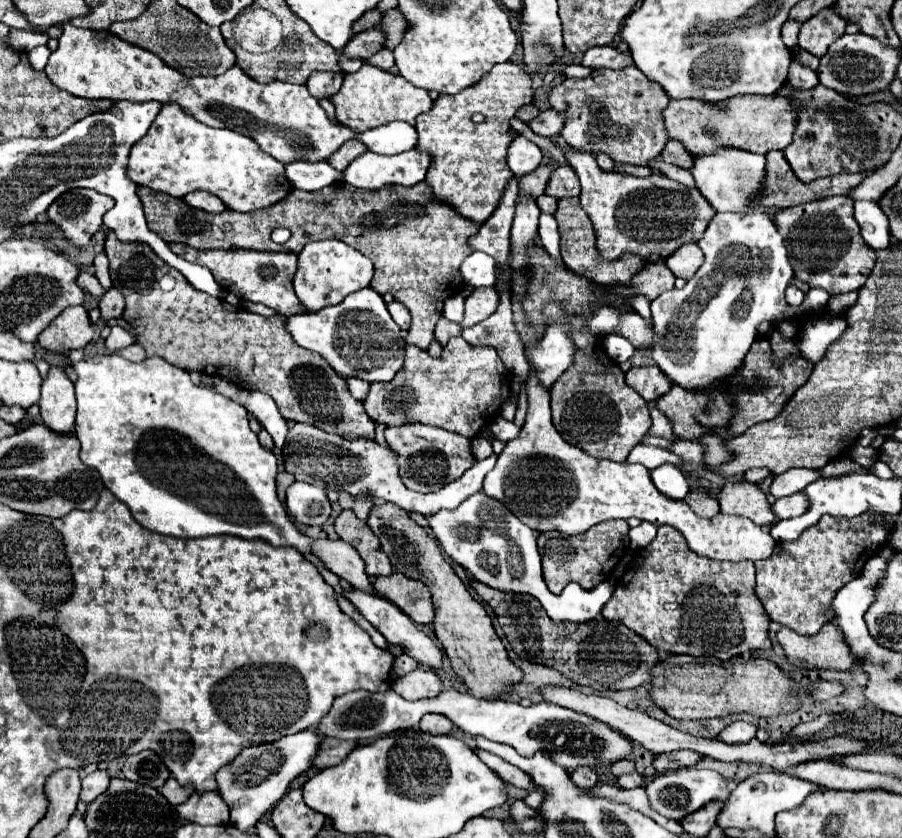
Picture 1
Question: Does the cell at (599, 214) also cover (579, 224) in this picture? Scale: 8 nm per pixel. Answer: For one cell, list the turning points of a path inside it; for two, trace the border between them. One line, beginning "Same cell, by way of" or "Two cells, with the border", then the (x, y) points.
Two cells, with the border (579, 197), (582, 209), (590, 218), (596, 234), (598, 259), (601, 262), (617, 261), (624, 257), (624, 255), (630, 254), (645, 259), (646, 264)

